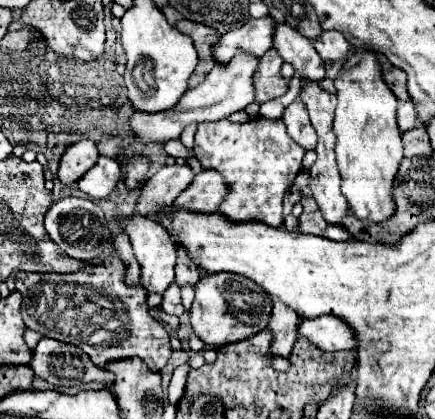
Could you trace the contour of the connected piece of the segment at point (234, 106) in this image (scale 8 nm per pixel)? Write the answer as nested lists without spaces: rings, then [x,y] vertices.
[[[238,49],[228,63],[218,63],[214,67],[204,79],[204,83],[200,83],[200,87],[188,89],[172,109],[158,111],[158,113],[134,113],[134,117],[130,117],[132,131],[144,143],[168,141],[168,139],[178,139],[188,125],[200,125],[204,121],[220,121],[234,111],[242,111],[248,103],[254,101],[252,75],[258,69],[258,63],[260,63],[260,57],[244,49]]]

